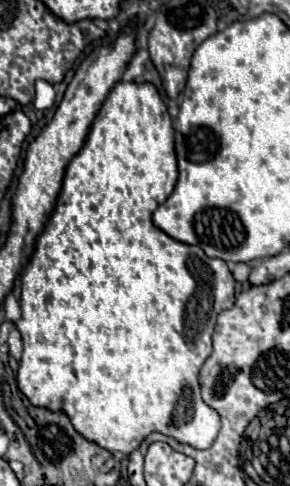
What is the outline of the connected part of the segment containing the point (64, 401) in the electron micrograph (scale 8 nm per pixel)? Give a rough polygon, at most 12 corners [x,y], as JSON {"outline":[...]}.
{"outline":[[116,83],[22,271],[18,387],[110,453],[208,449],[222,259]]}

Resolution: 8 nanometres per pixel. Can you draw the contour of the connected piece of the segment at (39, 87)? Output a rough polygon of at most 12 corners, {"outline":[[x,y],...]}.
{"outline":[[36,81],[34,107],[46,111],[54,105],[48,81]]}

